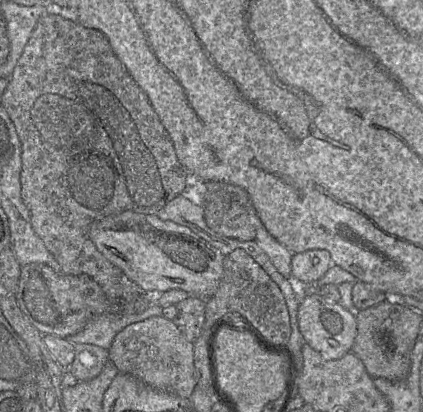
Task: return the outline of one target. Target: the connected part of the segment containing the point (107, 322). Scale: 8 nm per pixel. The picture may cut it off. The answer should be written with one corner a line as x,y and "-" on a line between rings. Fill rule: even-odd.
154,304
138,314
120,314
118,312
99,314
92,317
80,332
66,339
74,345
92,344
108,350
115,336
123,328
152,316
162,316
163,308
165,306

